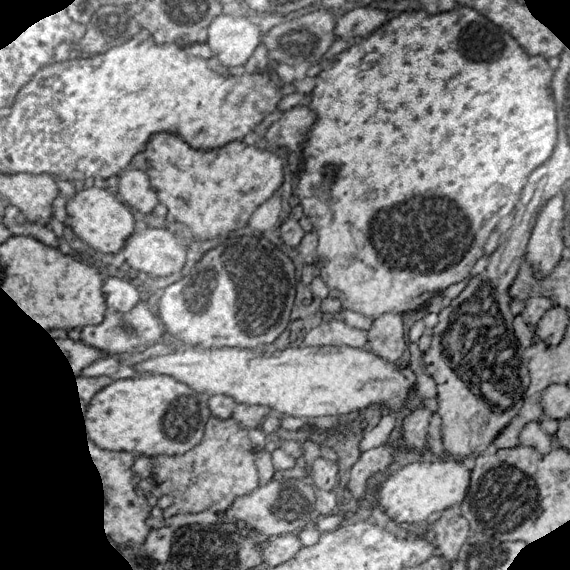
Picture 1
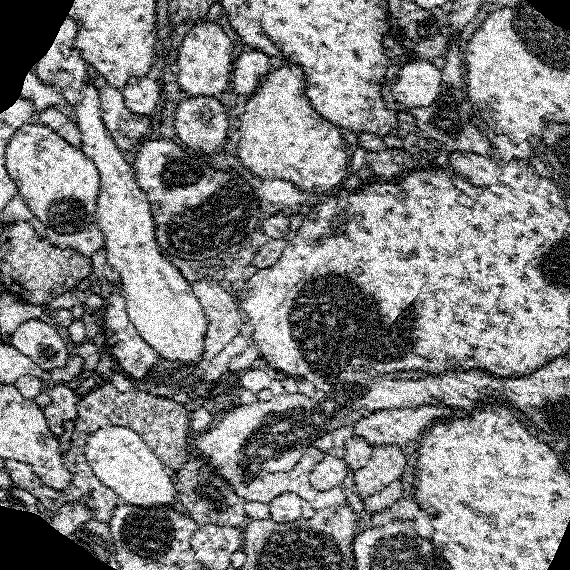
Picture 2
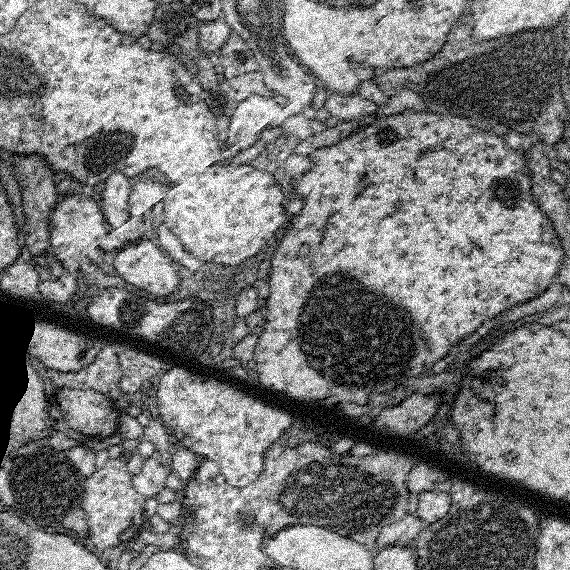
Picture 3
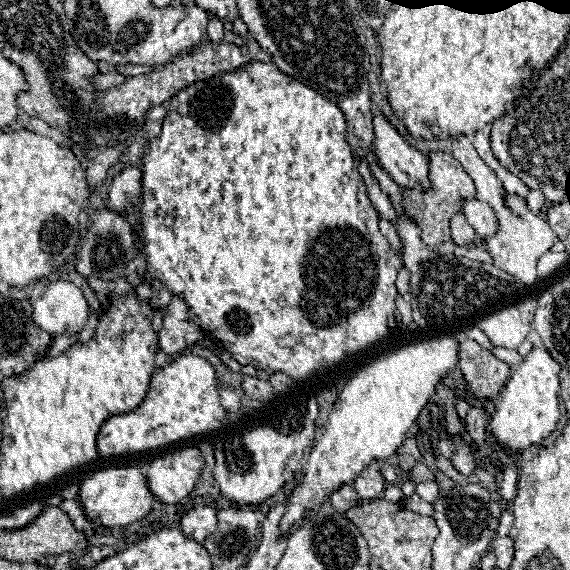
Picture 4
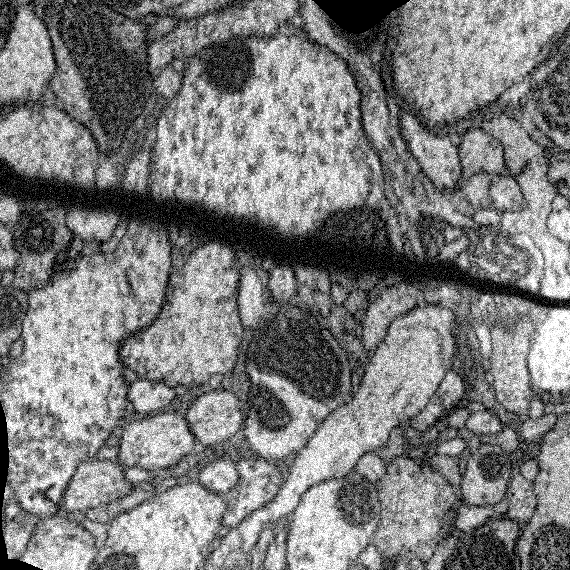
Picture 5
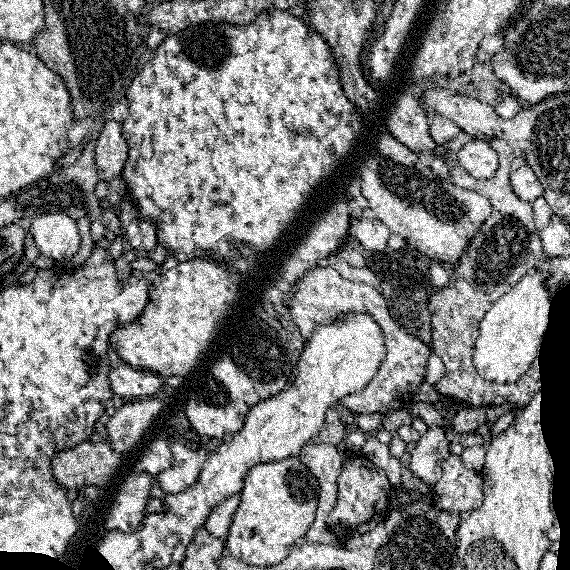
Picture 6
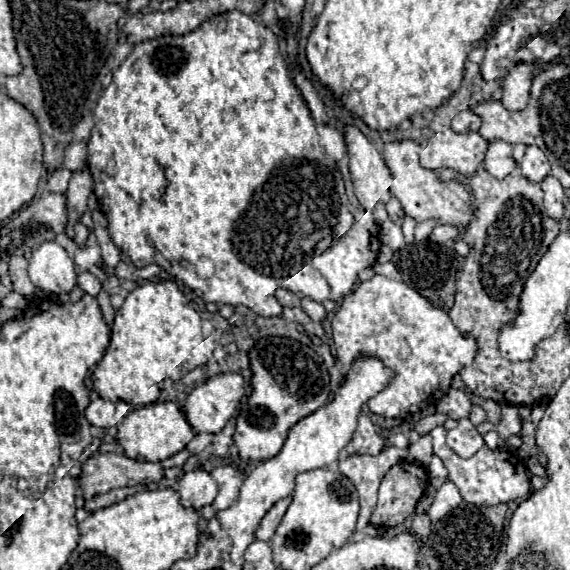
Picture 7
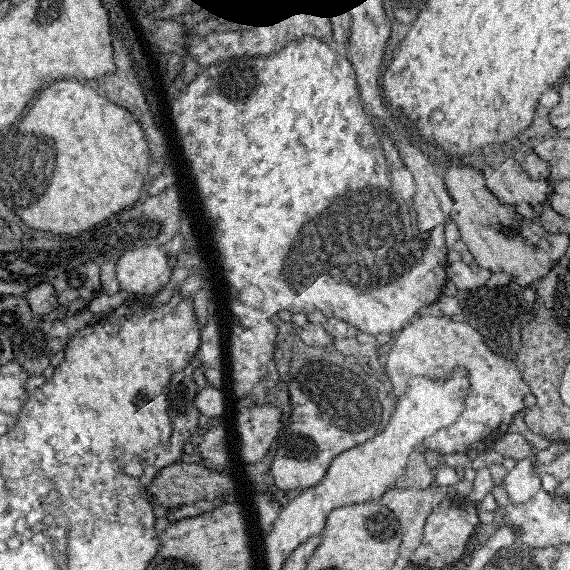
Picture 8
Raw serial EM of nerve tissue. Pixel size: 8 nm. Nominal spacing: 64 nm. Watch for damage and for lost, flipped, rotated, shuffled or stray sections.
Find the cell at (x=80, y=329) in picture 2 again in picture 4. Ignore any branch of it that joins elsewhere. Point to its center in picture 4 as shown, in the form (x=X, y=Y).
(x=429, y=492)

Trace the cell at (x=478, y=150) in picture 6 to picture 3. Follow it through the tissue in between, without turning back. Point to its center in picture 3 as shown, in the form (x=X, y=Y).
(x=425, y=475)

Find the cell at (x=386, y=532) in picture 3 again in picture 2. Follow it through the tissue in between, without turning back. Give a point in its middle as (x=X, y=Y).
(x=256, y=511)

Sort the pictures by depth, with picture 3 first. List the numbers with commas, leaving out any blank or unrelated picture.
3, 7, 8, 6, 2, 5, 1, 4

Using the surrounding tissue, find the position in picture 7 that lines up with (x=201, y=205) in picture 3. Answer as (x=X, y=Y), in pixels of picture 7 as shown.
(x=146, y=363)

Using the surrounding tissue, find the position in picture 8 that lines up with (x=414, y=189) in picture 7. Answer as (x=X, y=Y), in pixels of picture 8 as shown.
(x=485, y=229)

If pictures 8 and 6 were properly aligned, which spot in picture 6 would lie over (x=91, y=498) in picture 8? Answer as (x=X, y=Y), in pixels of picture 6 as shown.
(x=7, y=472)

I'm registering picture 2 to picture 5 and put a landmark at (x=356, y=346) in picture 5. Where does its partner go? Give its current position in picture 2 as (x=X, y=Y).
(x=205, y=273)

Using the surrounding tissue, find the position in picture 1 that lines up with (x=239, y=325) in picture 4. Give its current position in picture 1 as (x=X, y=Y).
(x=330, y=177)

